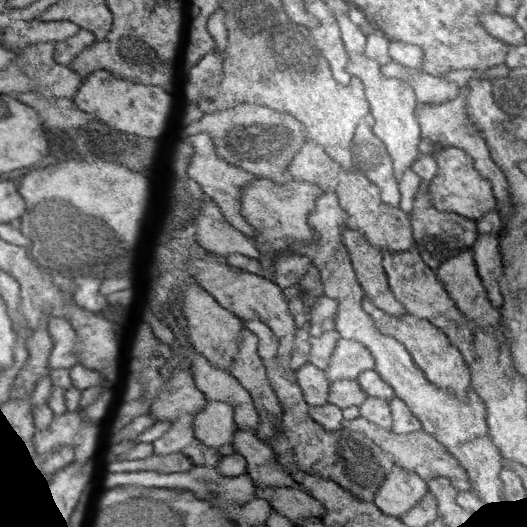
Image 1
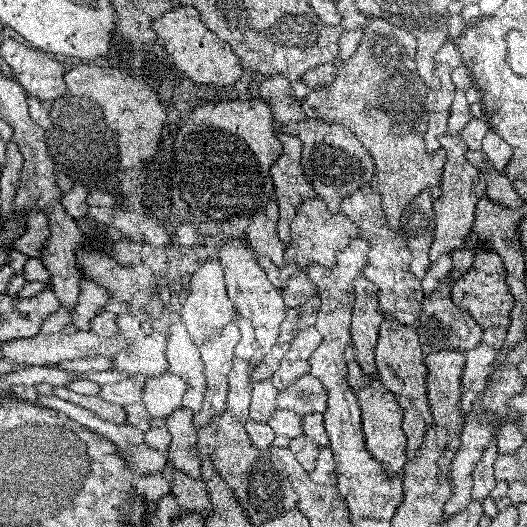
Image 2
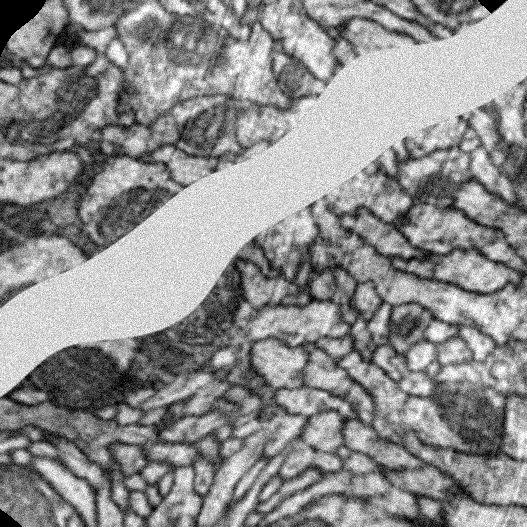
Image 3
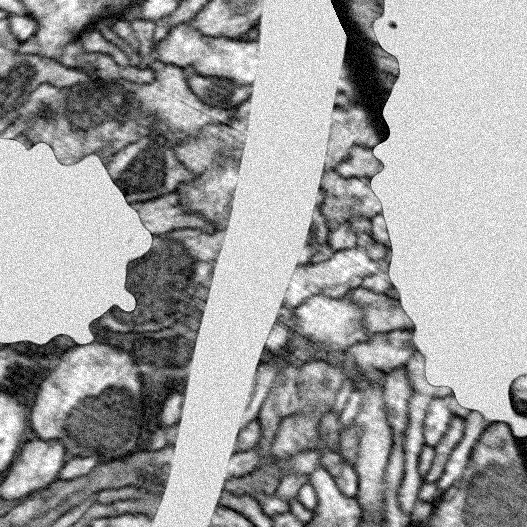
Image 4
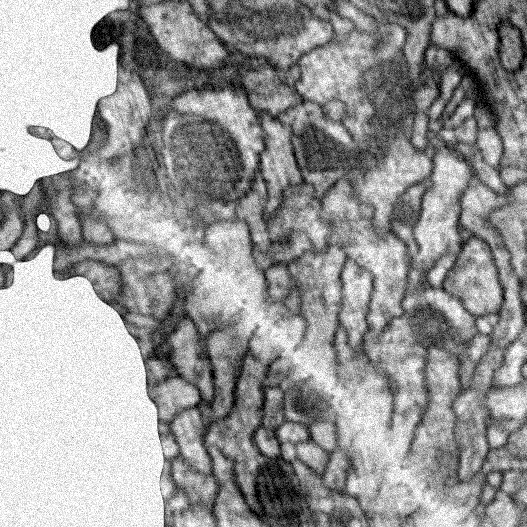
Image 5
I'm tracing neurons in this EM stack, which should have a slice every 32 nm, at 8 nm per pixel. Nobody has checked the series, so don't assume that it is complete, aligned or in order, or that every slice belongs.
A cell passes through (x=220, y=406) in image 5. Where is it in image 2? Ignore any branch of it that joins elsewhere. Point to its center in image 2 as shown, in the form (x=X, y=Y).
(x=218, y=356)

